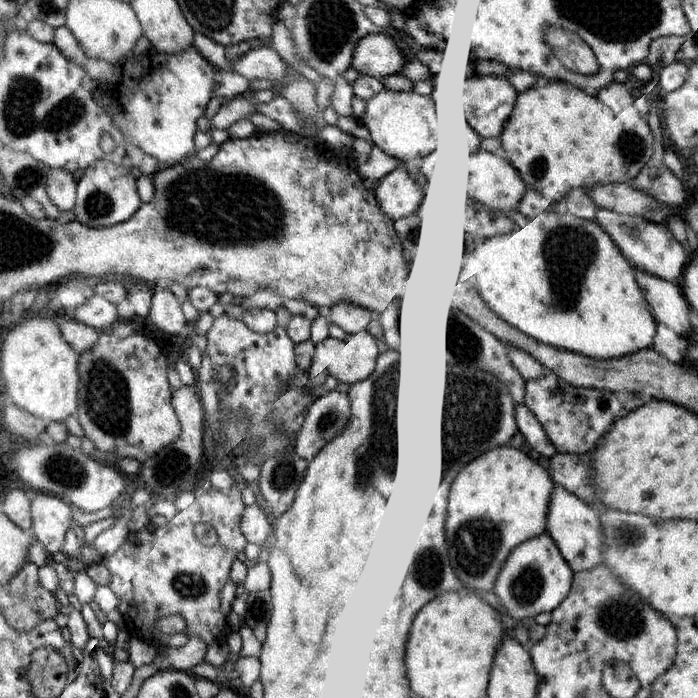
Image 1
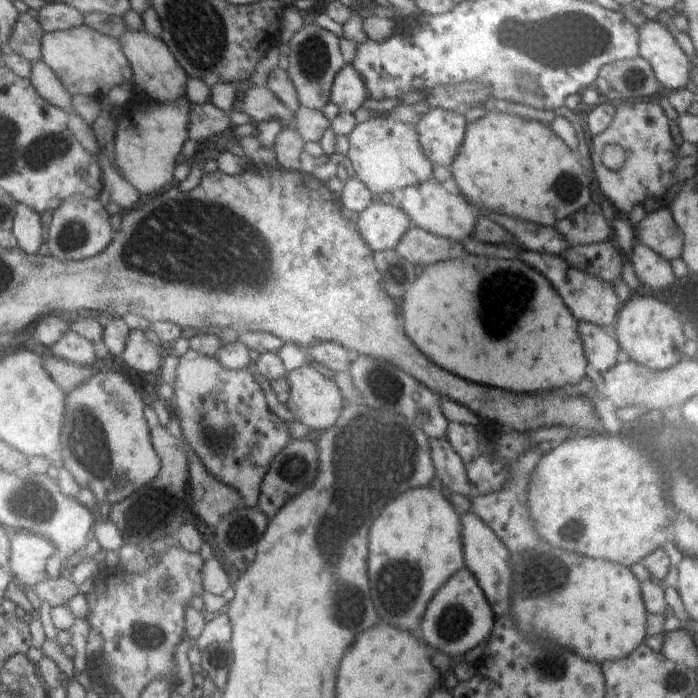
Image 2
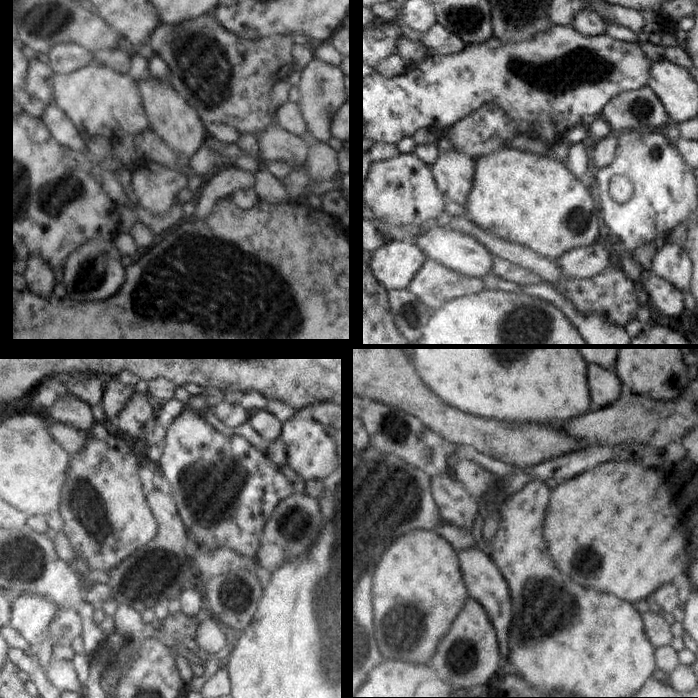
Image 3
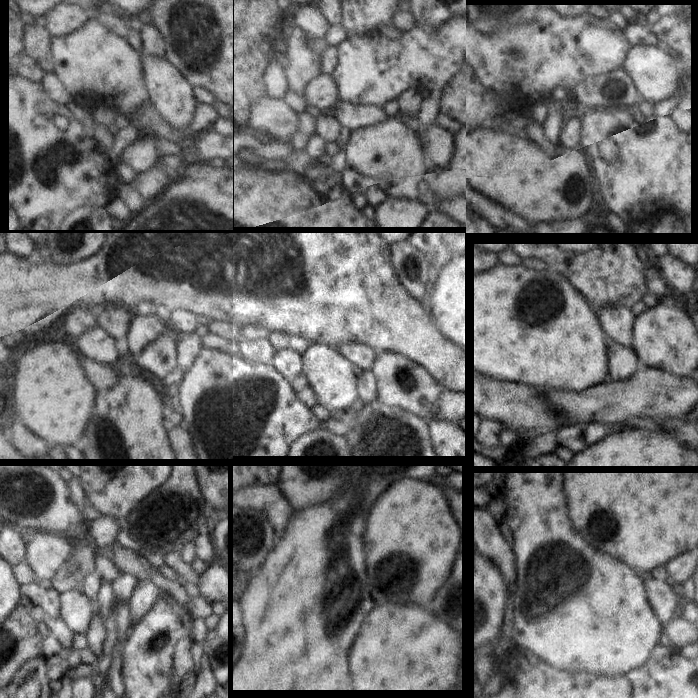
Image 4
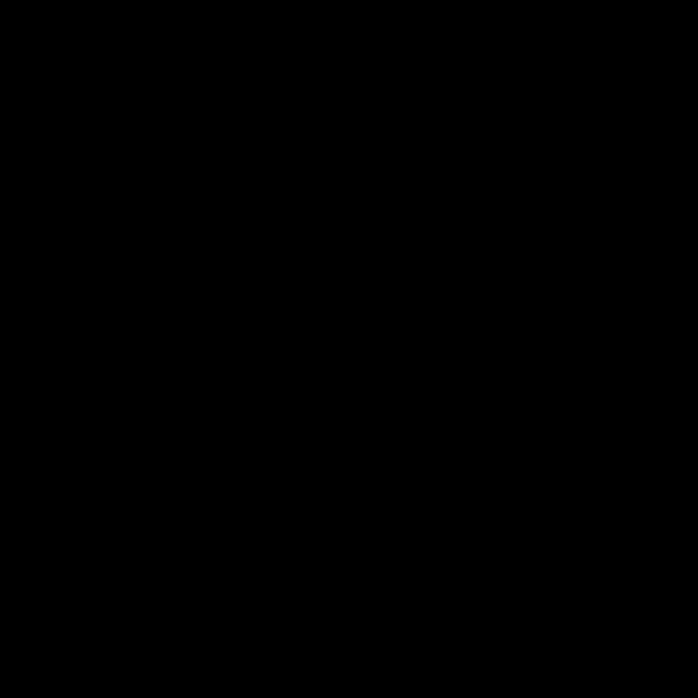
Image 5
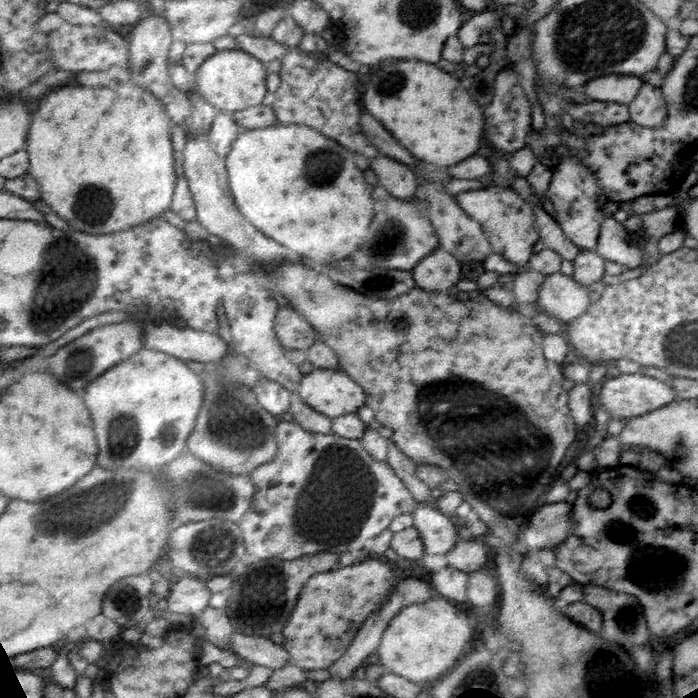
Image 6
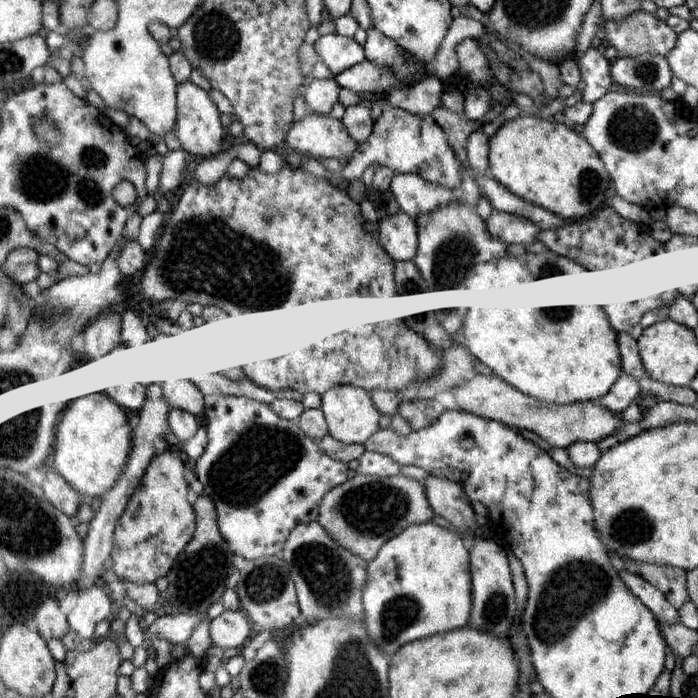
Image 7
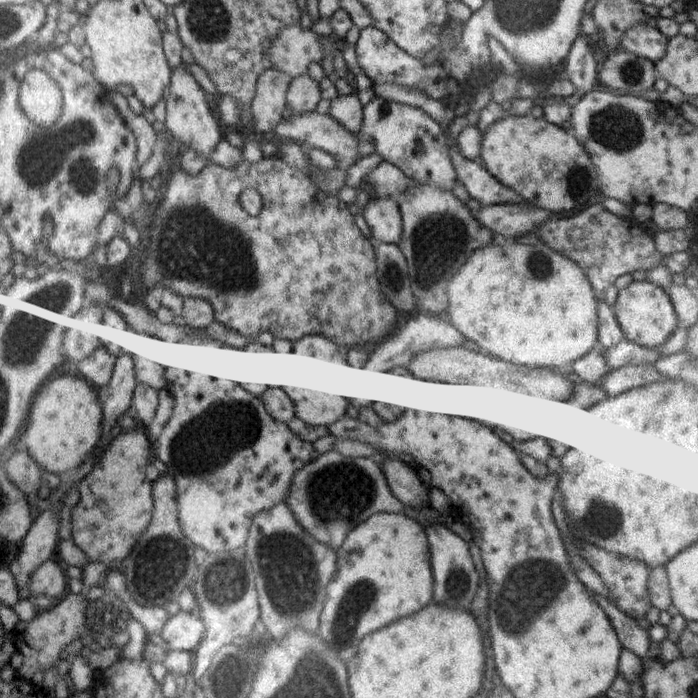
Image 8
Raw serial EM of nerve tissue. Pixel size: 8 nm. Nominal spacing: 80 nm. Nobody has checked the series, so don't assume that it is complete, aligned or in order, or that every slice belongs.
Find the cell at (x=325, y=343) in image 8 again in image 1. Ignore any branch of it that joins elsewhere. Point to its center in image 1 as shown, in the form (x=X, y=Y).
(x=351, y=354)

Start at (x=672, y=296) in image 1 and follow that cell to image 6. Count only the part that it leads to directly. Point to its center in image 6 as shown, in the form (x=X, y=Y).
(x=222, y=130)

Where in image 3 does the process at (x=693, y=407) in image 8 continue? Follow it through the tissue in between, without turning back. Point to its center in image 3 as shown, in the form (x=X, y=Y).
(x=617, y=528)

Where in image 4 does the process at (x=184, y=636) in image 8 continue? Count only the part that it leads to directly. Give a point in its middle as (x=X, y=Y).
(x=216, y=584)

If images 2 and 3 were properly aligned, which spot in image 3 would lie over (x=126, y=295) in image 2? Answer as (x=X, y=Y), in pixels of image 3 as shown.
(x=138, y=333)

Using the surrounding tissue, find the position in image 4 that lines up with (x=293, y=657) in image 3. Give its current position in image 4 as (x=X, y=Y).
(x=304, y=590)

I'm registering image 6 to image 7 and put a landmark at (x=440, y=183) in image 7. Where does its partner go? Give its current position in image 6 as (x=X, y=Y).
(x=459, y=213)

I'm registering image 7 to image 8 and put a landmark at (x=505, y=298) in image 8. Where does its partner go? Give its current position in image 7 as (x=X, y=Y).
(x=528, y=331)

